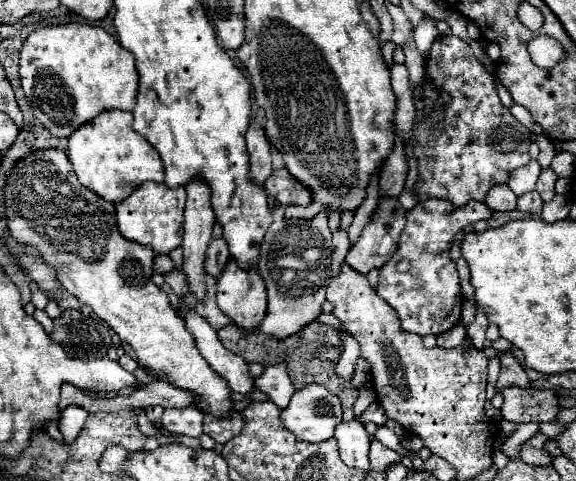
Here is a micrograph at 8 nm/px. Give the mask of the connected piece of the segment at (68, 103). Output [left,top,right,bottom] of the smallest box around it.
[19,23,137,137]

